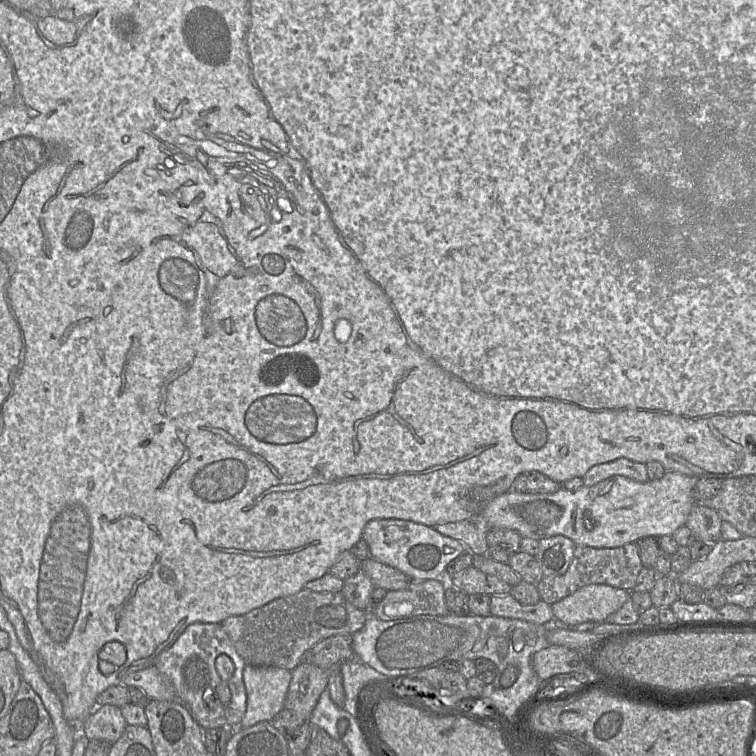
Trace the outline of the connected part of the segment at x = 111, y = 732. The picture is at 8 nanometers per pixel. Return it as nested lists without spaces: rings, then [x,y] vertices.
[[[97,706],[83,723],[83,735],[88,740],[115,743],[123,734],[127,723],[119,707]]]

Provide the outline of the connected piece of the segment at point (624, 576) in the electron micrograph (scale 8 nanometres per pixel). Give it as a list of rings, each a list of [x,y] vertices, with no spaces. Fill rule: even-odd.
[[[627,543],[615,548],[594,548],[577,545],[567,571],[562,575],[544,576],[536,585],[541,600],[549,605],[573,594],[579,588],[590,584],[606,584],[632,591],[643,568],[637,543]]]

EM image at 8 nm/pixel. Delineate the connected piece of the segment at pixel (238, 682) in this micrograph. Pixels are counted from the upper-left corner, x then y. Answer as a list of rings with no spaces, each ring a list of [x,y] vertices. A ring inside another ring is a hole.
[[[201,622],[190,624],[170,647],[160,653],[154,663],[154,667],[173,684],[178,701],[188,708],[202,729],[239,727],[247,708],[243,681],[245,665],[220,623]],[[221,654],[230,657],[235,666],[233,675],[227,681],[223,681],[215,668],[216,658]],[[222,682],[227,682],[230,689],[231,699],[228,705],[223,705],[216,693],[216,688]]]

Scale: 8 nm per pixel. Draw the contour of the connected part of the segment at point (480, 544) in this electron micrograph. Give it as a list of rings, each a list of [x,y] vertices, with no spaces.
[[[479,513],[462,521],[433,527],[445,536],[459,540],[474,556],[488,553],[487,533],[491,527]]]

